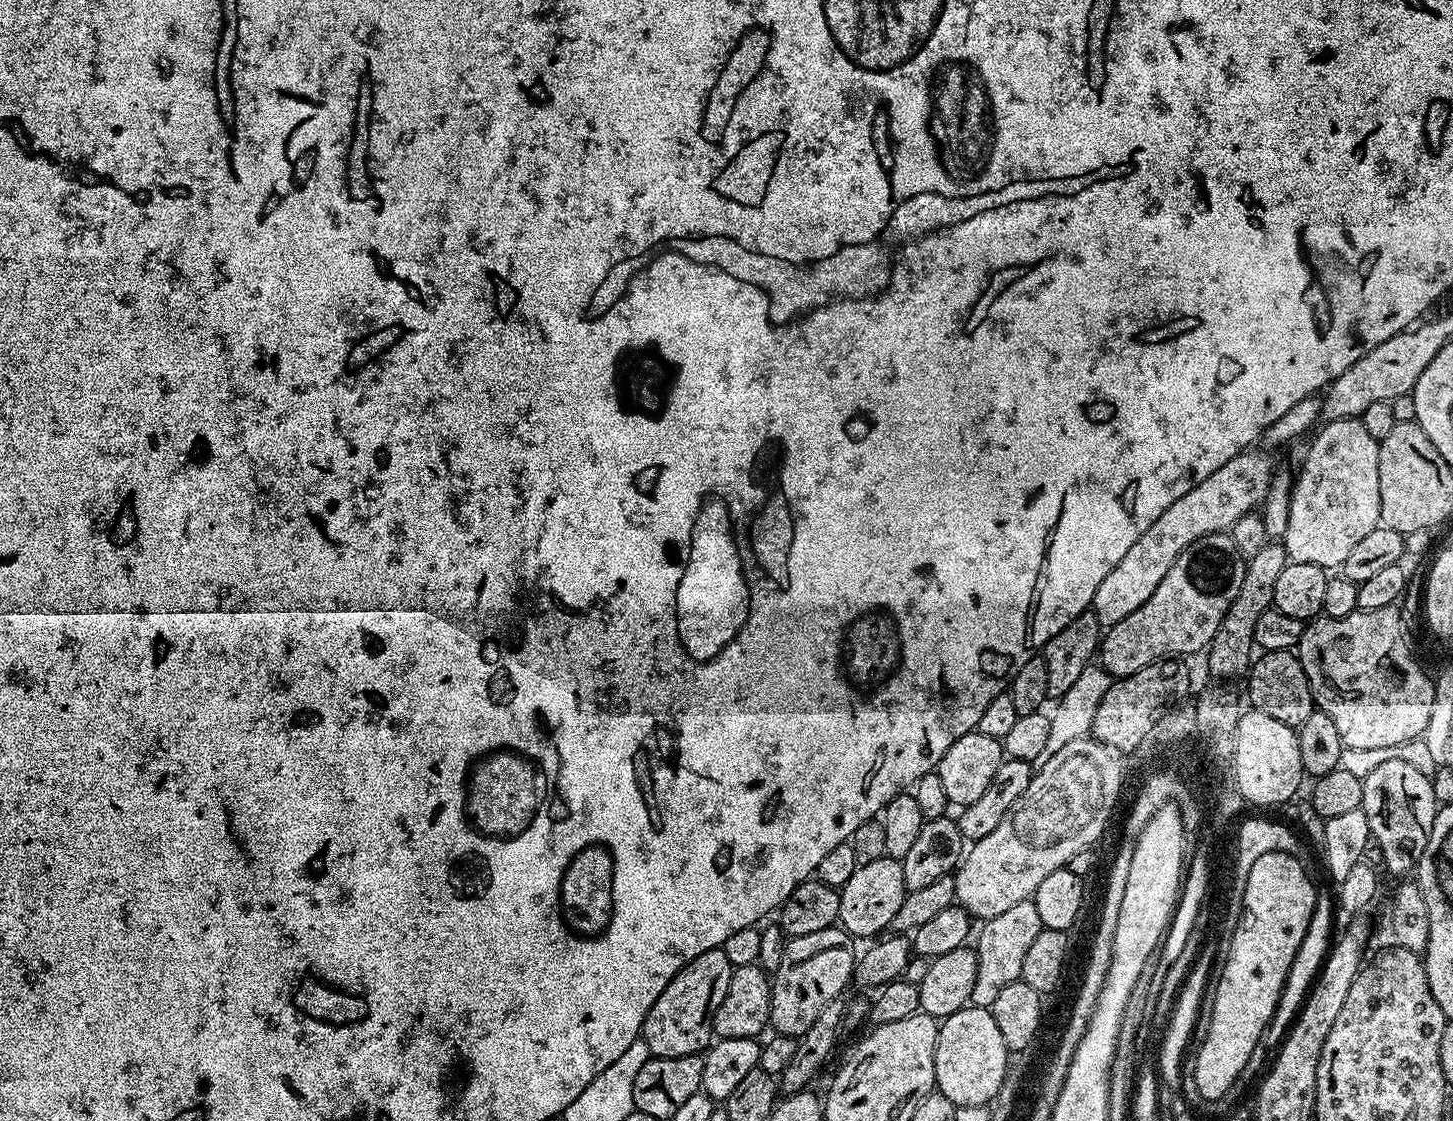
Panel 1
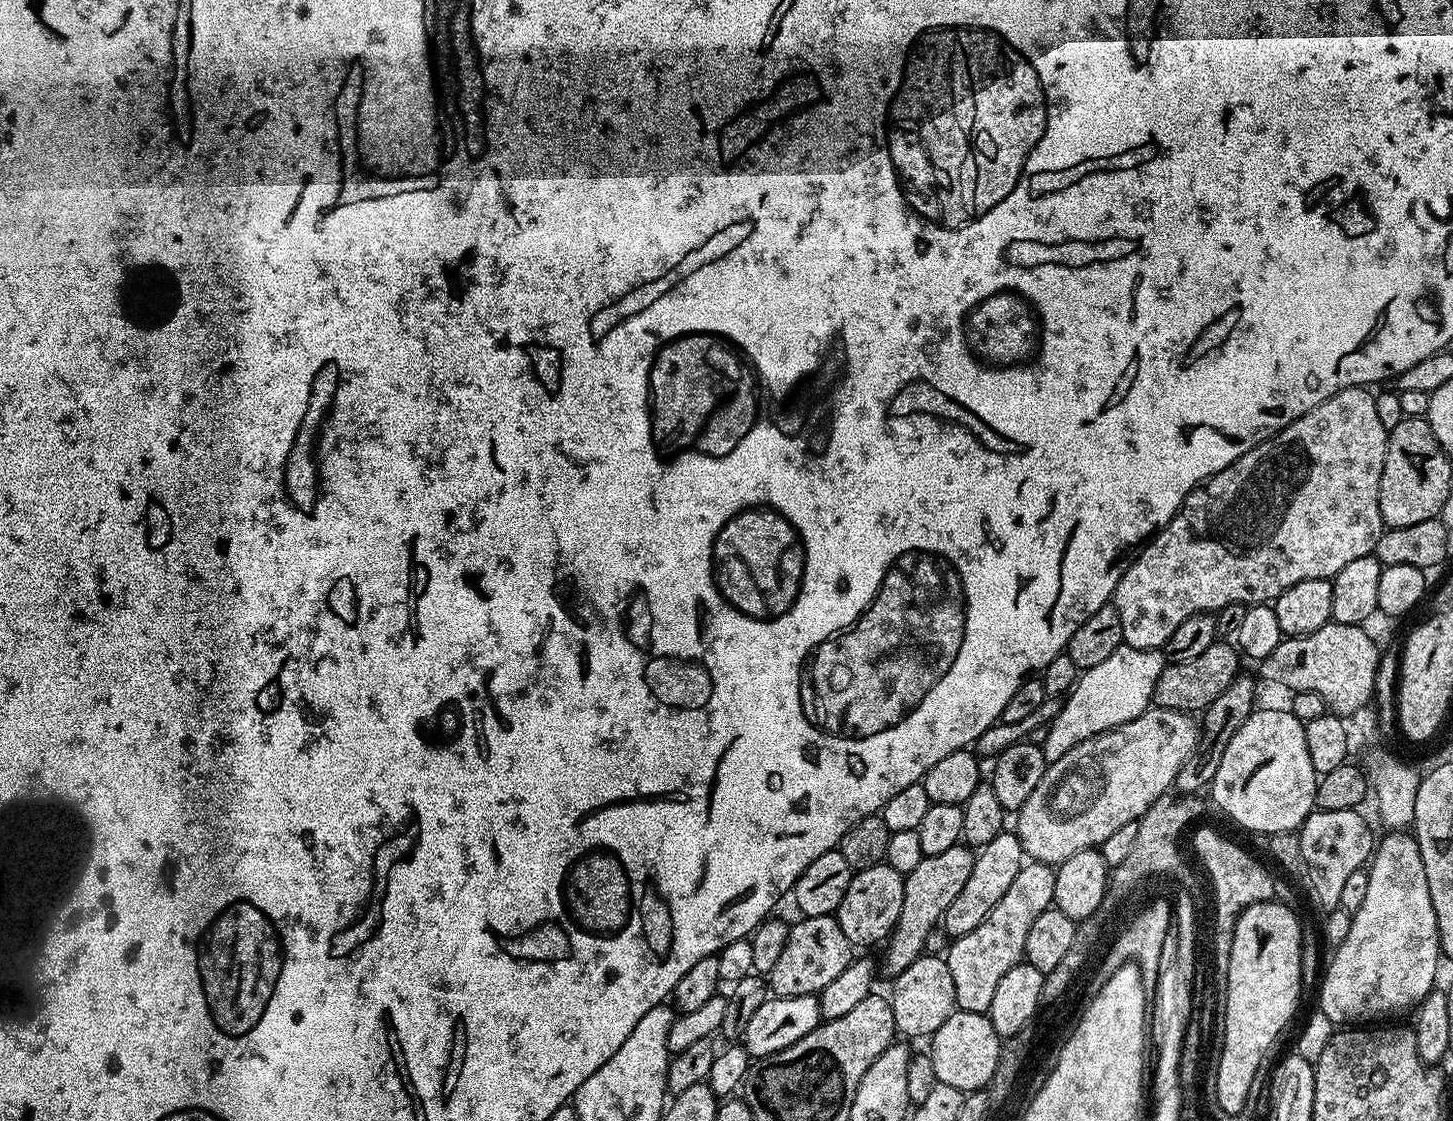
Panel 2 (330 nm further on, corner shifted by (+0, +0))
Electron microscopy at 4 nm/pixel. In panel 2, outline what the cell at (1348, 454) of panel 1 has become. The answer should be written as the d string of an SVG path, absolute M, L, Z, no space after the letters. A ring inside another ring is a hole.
M1367 387L1347 388L1314 406L1302 418L1298 418L1290 426L1286 426L1276 436L1269 440L1263 440L1258 446L1254 446L1242 458L1238 458L1230 466L1226 466L1218 474L1209 476L1202 484L1197 484L1191 494L1184 500L1184 507L1176 513L1170 523L1161 528L1155 536L1145 543L1144 547L1136 553L1131 564L1125 567L1120 576L1118 586L1114 590L1111 603L1118 610L1118 618L1122 618L1122 634L1124 643L1132 648L1159 648L1163 649L1164 644L1194 614L1203 612L1217 613L1227 604L1267 604L1276 601L1279 596L1290 586L1298 582L1306 582L1310 578L1319 580L1331 580L1347 566L1350 562L1363 556L1370 556L1375 553L1378 546L1378 538L1386 531L1386 525L1382 518L1382 510L1378 502L1380 493L1380 479L1382 478L1382 466L1386 458L1386 446L1388 445L1389 429L1382 426L1378 418L1378 406L1375 395Z

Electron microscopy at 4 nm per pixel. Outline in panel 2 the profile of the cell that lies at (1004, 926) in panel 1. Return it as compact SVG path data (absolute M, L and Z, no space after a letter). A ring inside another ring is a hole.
M1029 859L1022 870L1018 870L1010 890L1002 894L998 906L994 906L994 910L990 910L990 914L986 914L986 918L978 922L974 930L970 930L970 934L962 934L951 941L946 959L950 978L954 978L954 994L959 1011L987 1013L994 990L1006 975L1006 970L1024 960L1026 934L1030 934L1030 926L1034 926L1038 914L1053 907L1055 881L1056 868L1053 865Z

